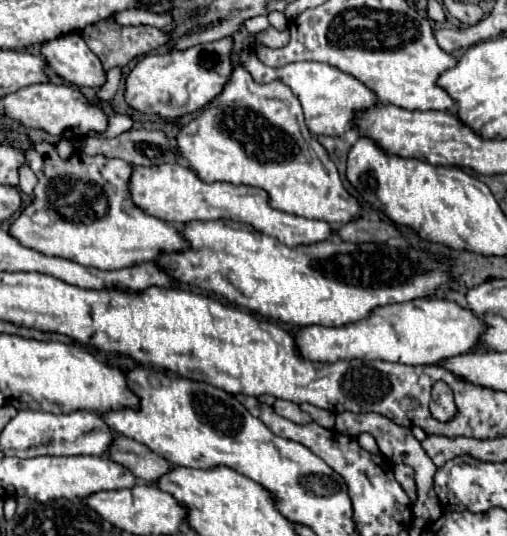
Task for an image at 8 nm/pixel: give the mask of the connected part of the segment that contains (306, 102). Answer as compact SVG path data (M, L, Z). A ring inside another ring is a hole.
M246 50L240 54L240 64L248 68L252 80L256 80L258 84L268 84L274 78L280 78L284 84L288 84L304 108L306 126L310 128L312 134L340 136L348 130L356 130L358 114L378 104L376 92L372 92L366 84L362 84L354 76L348 76L346 72L340 72L338 68L332 68L330 64L324 64L324 62L292 62L282 68L270 68L266 64L260 64L256 50Z

